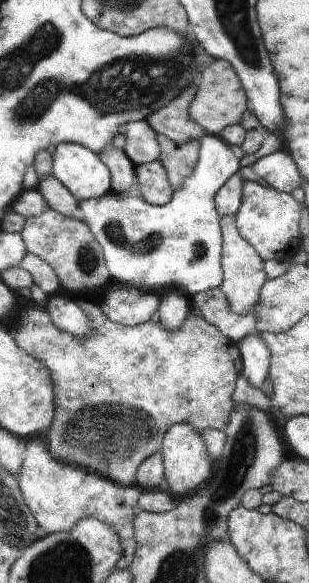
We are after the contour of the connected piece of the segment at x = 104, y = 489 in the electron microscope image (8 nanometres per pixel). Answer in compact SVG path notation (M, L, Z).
M47 432L31 439L28 446L28 457L25 459L25 468L20 472L19 479L28 505L36 514L40 526L45 529L47 534L72 531L81 518L95 517L109 523L109 526L112 526L118 532L124 549L124 556L133 557L137 548L136 538L133 538L133 518L135 518L137 500L140 500L143 494L143 490L139 485L133 483L125 486L95 471L58 459L52 453L52 448L47 440Z

